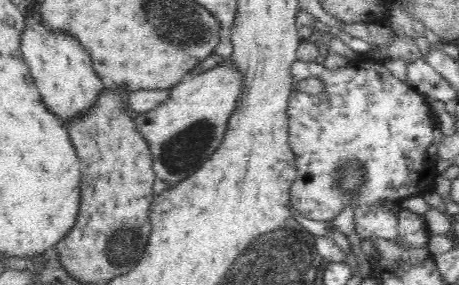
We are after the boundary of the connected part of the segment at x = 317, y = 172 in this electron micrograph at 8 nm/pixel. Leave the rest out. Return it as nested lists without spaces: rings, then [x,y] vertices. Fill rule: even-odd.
[[[359,56],[357,59],[349,60],[348,64],[341,67],[335,72],[324,67],[321,63],[296,60],[290,68],[291,82],[293,85],[300,83],[302,79],[306,79],[312,75],[316,75],[324,82],[324,89],[318,95],[310,95],[304,91],[292,90],[291,97],[289,99],[288,109],[286,116],[288,116],[289,125],[289,144],[296,154],[296,169],[297,178],[291,185],[291,197],[290,206],[294,207],[296,211],[303,218],[307,218],[319,222],[329,222],[334,220],[343,211],[346,205],[352,205],[354,207],[354,223],[355,231],[358,233],[362,241],[370,240],[371,238],[385,239],[386,241],[394,242],[399,236],[398,227],[398,211],[394,213],[392,209],[384,206],[383,201],[390,200],[393,205],[403,206],[404,204],[411,204],[416,196],[422,196],[427,191],[435,191],[434,179],[438,175],[436,165],[432,166],[433,160],[426,158],[424,153],[428,146],[432,144],[432,133],[437,125],[436,116],[427,102],[427,98],[424,98],[422,94],[418,93],[414,87],[406,82],[396,78],[390,70],[388,70],[384,63],[381,63],[378,59],[369,59],[365,56]]]

